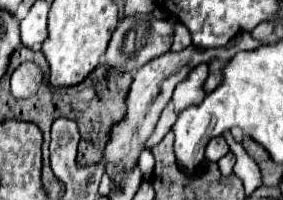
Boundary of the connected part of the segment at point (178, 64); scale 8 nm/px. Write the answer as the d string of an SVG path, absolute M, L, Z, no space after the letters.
M241 32L233 38L231 44L223 46L223 48L211 48L211 50L205 50L201 48L201 58L197 58L197 48L195 46L189 46L181 52L167 52L151 62L147 62L143 68L137 70L137 74L133 76L133 84L129 88L129 96L125 98L125 106L127 106L127 114L125 114L125 120L121 120L121 124L113 124L113 136L109 136L109 144L105 144L105 156L103 156L103 162L105 162L105 172L107 176L113 180L113 176L117 176L117 172L129 172L129 168L133 168L133 164L137 162L147 138L153 134L155 130L155 124L159 120L159 114L161 110L165 108L165 104L169 104L171 100L171 94L173 94L173 88L189 74L191 68L195 68L197 64L201 62L209 62L211 58L221 58L221 60L231 60L235 56L235 52L241 52L241 50L253 50L261 44L261 40L253 38L251 32Z

